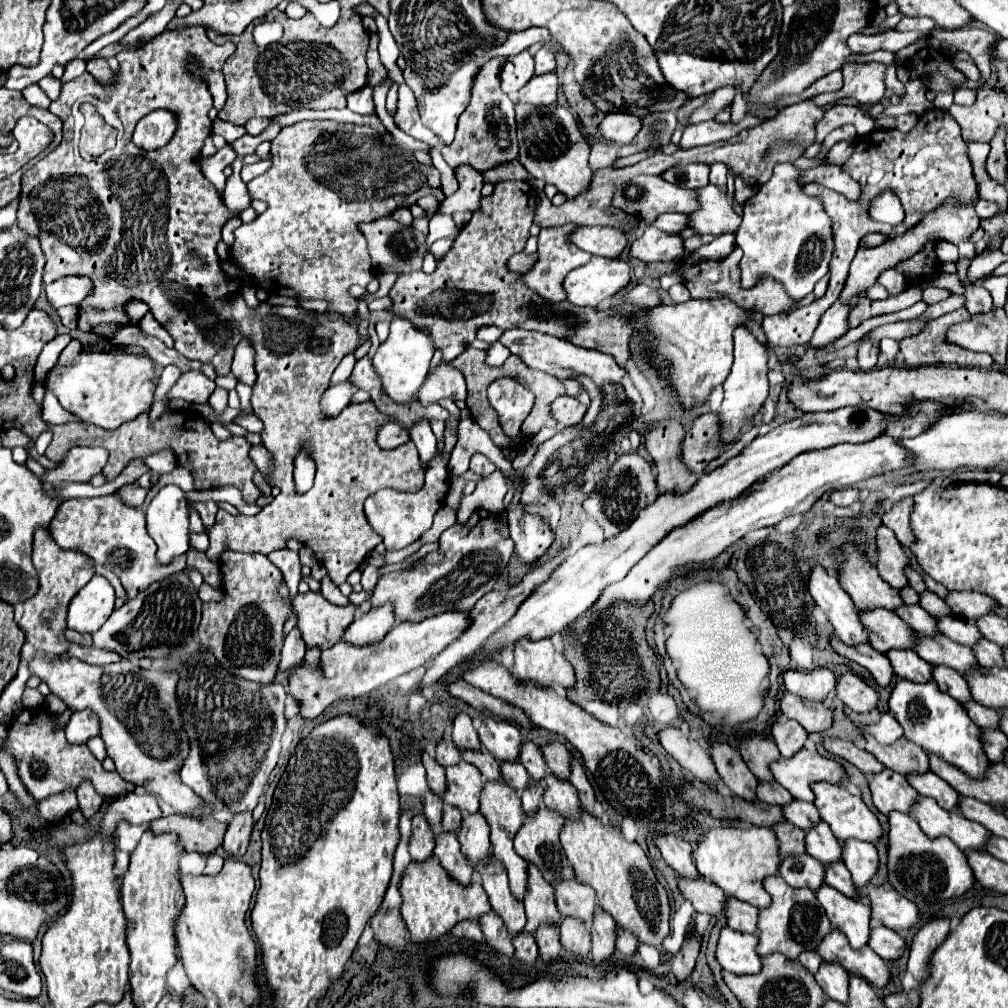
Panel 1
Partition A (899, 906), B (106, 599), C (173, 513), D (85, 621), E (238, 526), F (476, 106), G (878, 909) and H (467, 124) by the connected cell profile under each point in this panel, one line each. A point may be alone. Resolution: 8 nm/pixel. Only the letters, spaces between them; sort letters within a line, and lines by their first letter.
A G
B D
C
E
F H

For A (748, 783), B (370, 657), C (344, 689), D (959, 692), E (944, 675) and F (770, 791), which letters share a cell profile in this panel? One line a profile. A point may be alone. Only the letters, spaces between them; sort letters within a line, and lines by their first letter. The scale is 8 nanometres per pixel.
A
B C
D E
F

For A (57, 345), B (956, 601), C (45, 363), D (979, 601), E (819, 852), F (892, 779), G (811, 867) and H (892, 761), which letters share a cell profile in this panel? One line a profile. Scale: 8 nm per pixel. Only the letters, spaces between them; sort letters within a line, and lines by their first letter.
A C
B D
E
F
G
H

